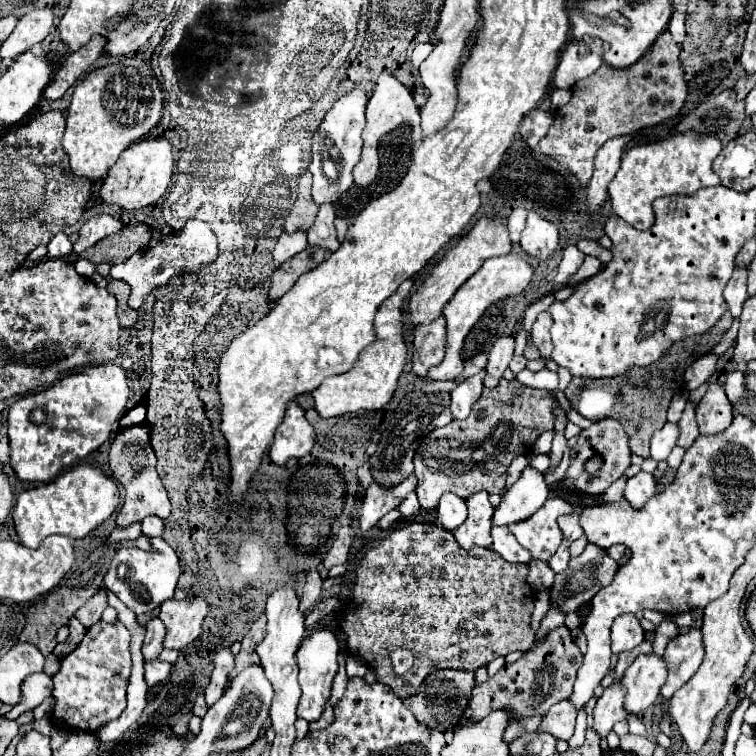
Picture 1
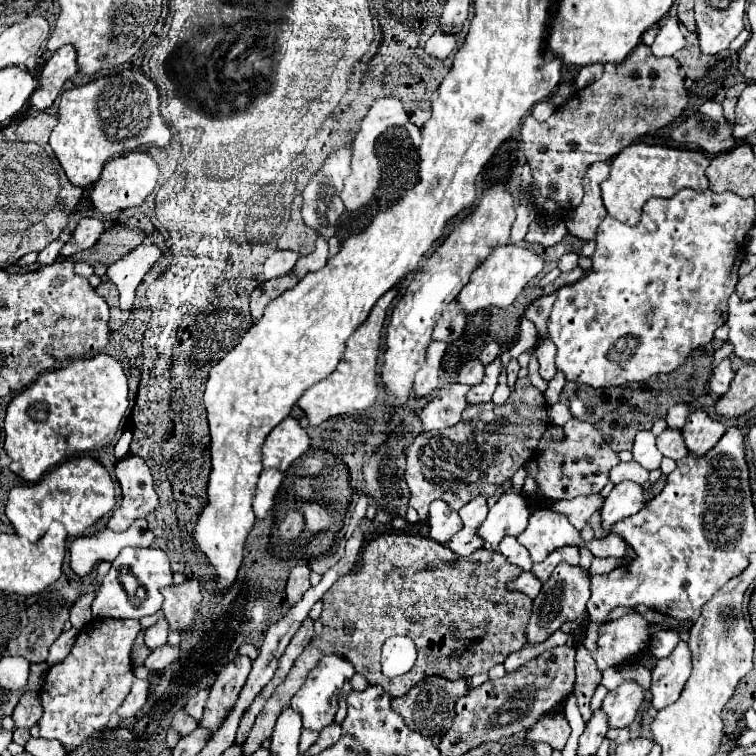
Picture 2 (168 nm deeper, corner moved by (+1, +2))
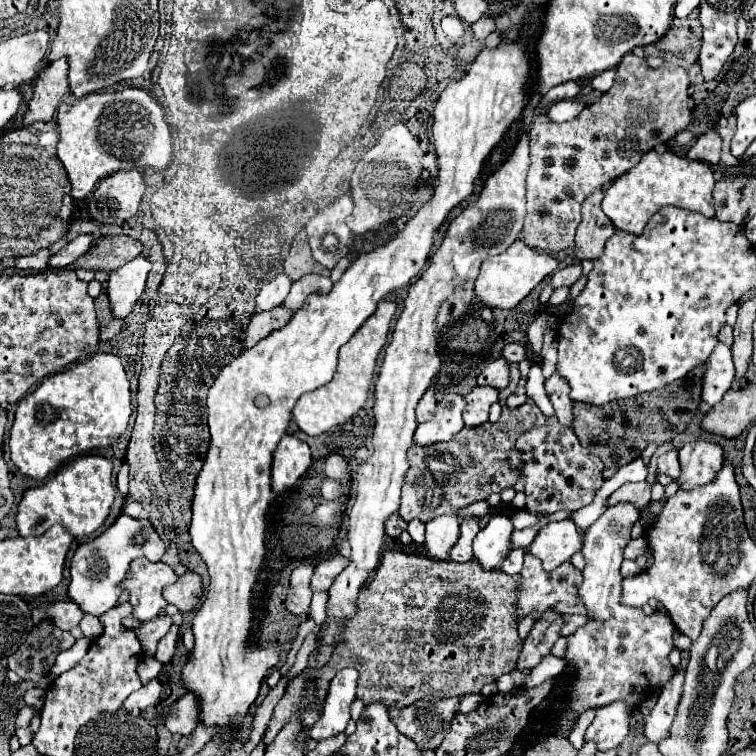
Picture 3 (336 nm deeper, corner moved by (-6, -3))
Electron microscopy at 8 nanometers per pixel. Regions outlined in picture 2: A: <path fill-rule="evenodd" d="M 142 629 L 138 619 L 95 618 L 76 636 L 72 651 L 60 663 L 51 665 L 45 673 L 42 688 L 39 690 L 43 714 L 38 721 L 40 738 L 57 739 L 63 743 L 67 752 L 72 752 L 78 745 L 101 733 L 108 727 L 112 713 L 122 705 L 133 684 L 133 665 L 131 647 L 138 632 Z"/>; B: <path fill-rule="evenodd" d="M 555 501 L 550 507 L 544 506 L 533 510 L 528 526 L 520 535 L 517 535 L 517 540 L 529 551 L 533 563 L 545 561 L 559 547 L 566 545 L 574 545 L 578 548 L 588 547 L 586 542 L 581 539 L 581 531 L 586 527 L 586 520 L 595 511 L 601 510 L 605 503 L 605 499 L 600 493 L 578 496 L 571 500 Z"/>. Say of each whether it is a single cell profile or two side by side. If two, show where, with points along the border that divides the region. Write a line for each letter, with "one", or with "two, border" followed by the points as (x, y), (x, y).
A: one
B: two, border (549, 507), (562, 512), (580, 533)

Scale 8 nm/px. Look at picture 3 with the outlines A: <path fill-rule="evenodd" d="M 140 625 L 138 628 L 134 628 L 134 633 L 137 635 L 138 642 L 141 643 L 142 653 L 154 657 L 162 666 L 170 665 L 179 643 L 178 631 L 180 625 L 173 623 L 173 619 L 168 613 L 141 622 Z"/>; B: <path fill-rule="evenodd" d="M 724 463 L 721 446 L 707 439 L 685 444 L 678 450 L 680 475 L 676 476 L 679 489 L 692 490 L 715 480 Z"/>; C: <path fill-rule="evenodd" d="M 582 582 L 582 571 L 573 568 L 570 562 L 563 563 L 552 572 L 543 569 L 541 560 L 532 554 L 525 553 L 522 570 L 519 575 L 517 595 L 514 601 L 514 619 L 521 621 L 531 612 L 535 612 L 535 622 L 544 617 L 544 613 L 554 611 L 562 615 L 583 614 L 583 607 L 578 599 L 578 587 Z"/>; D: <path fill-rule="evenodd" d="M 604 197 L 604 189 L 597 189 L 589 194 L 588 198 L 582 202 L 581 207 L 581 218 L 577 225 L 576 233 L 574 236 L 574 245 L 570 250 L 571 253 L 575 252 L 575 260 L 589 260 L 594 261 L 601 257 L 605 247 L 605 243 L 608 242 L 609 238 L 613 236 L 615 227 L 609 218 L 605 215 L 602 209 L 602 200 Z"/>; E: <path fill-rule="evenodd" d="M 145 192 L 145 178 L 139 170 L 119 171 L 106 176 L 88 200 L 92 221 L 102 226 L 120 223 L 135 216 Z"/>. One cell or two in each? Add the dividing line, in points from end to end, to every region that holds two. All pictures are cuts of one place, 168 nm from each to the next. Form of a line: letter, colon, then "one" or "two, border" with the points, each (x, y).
A: two, border (174, 623), (156, 644), (154, 656)
B: one
C: one
D: one
E: one

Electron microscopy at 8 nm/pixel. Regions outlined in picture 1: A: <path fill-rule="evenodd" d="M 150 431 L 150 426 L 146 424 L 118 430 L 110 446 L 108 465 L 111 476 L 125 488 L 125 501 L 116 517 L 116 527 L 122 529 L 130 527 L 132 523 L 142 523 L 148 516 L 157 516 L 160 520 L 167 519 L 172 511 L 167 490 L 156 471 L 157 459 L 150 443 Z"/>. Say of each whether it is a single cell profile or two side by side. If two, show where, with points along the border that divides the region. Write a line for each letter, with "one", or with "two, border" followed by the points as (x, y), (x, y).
A: one

